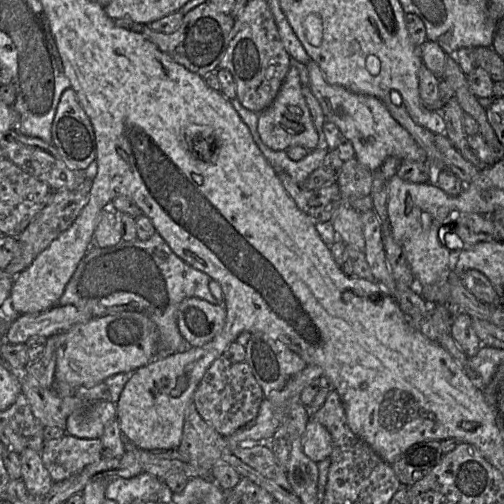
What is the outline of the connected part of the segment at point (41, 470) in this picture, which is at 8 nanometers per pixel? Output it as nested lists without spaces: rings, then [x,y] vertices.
[[[26,448],[19,453],[21,462],[21,478],[29,494],[44,497],[51,489],[53,481],[44,466],[41,453]]]

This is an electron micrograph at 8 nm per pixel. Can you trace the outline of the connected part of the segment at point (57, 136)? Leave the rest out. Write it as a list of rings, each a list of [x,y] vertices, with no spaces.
[[[72,88],[60,97],[51,132],[52,144],[71,169],[85,171],[96,160],[93,126]]]

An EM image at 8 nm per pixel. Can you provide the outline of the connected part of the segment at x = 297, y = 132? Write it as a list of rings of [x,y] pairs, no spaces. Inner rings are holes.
[[[290,67],[273,102],[259,113],[257,132],[264,145],[273,151],[286,151],[292,146],[301,146],[308,151],[317,149],[318,132],[302,93],[300,75],[296,67]]]

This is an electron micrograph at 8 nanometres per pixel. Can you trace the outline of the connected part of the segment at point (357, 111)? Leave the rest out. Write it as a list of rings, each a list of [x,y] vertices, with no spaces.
[[[313,60],[307,63],[306,68],[309,88],[319,102],[326,121],[334,123],[341,135],[351,142],[355,157],[360,164],[374,172],[380,169],[389,156],[429,162],[426,152],[416,143],[410,133],[392,117],[381,100],[371,95],[352,92],[339,85],[329,84]]]

